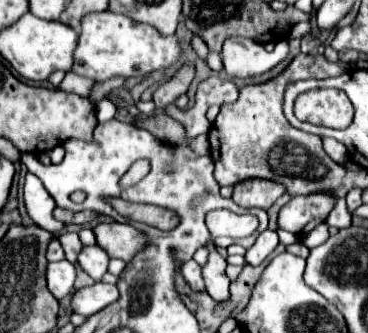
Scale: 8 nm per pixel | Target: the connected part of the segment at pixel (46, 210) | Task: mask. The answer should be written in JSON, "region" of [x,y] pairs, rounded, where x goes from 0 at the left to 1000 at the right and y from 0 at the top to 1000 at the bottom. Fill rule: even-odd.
{"region":[[[87,520],[71,526],[65,604],[71,604],[76,646],[92,658],[98,676],[120,682],[136,700],[168,700],[174,694],[174,670],[147,658],[141,643],[152,622],[147,598],[120,568],[114,544],[98,526],[87,526]]]}

